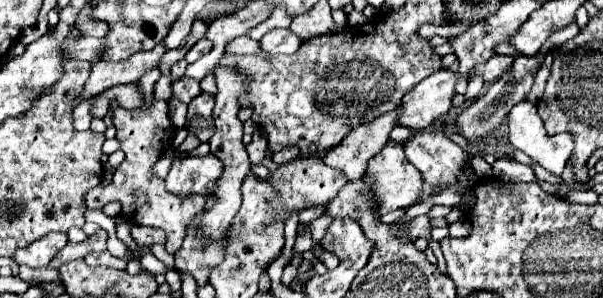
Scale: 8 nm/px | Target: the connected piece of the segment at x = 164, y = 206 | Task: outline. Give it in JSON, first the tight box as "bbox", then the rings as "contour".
{"bbox":[85,69,205,255],"contour":[[[155,69],[149,73],[149,77],[141,77],[137,83],[143,89],[145,103],[149,107],[139,107],[139,109],[123,109],[119,107],[113,115],[113,125],[117,129],[117,141],[121,143],[121,149],[125,151],[125,161],[115,169],[113,179],[109,185],[97,185],[87,191],[85,203],[89,209],[103,209],[111,201],[121,203],[121,217],[129,225],[149,225],[149,227],[161,227],[167,233],[167,251],[173,255],[179,251],[181,241],[183,241],[183,227],[195,213],[199,213],[205,205],[205,195],[171,195],[165,189],[165,181],[159,179],[153,173],[155,161],[161,159],[161,155],[167,151],[171,145],[177,127],[171,123],[167,115],[167,101],[155,101],[153,99],[153,85],[159,79],[161,71]]]}

